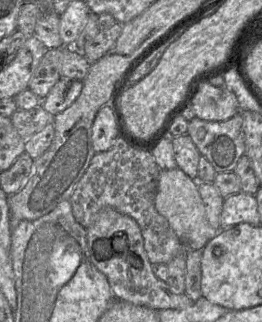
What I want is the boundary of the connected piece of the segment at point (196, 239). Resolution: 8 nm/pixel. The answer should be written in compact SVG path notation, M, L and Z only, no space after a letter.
M180 168L160 170L155 208L164 216L186 251L202 250L219 230L214 230L208 223L206 211L199 194L199 181L190 178Z

